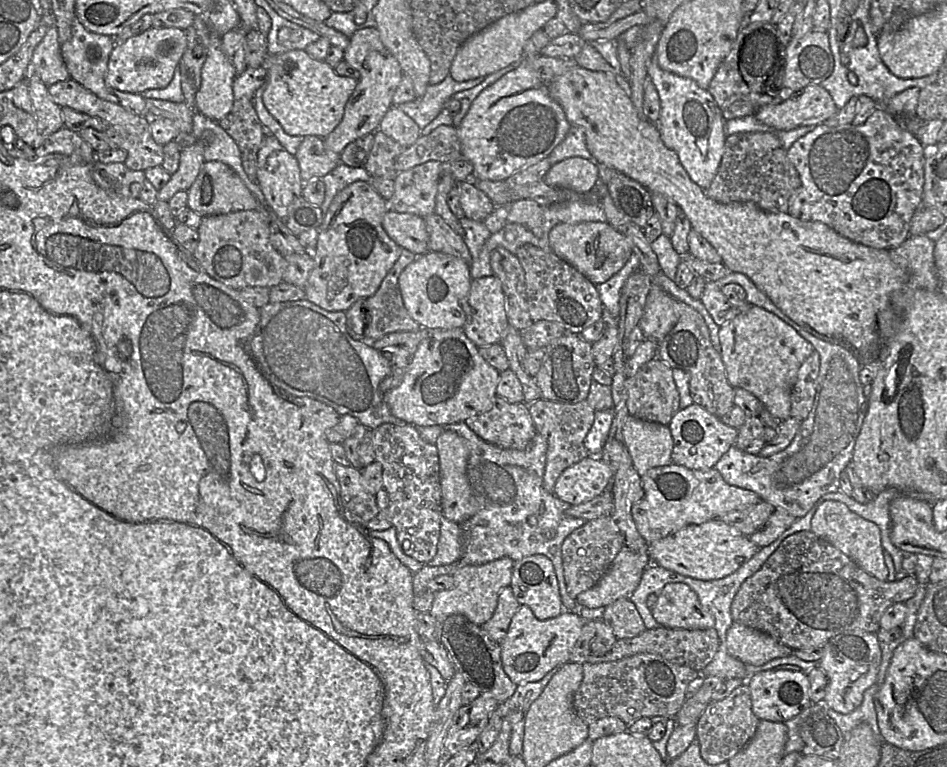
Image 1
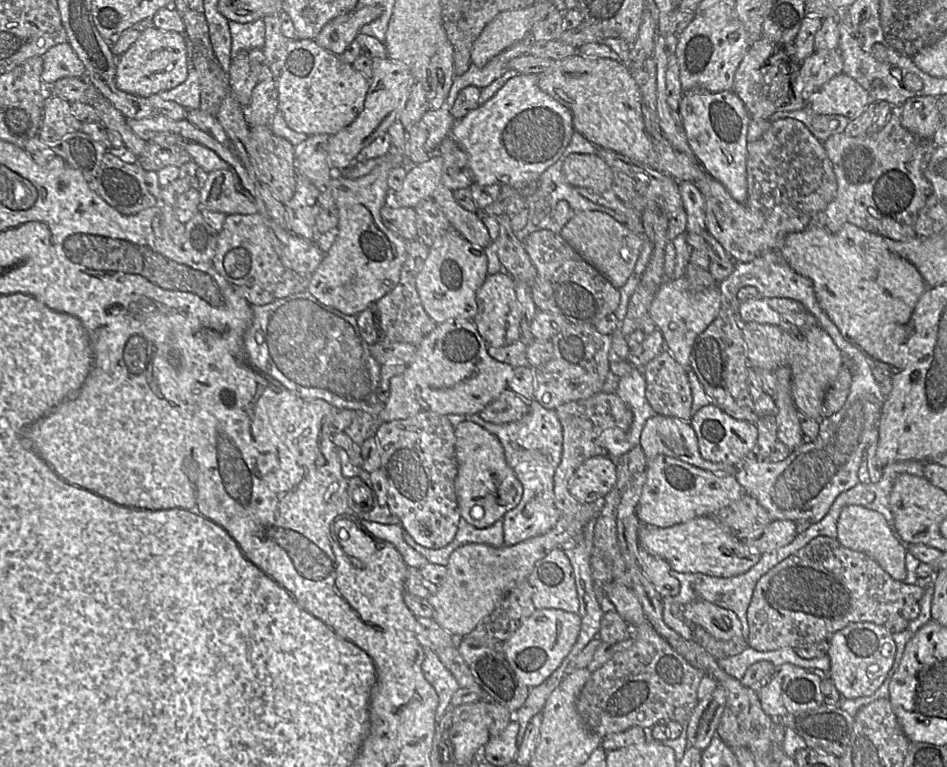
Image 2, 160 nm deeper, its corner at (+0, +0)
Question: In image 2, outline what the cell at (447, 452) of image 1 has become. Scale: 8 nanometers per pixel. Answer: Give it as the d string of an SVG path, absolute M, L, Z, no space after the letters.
M461 421L455 426L457 475L455 492L461 518L476 528L487 528L502 520L522 500L523 486L507 464L499 439L478 424Z

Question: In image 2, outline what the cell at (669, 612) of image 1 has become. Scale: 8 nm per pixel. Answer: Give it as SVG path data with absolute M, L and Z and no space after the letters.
M702 599L684 605L682 617L691 625L702 627L719 640L727 641L735 637L744 637L744 627L733 611Z

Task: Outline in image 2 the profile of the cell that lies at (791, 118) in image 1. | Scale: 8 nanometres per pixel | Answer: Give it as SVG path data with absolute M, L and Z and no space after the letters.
M847 74L830 79L807 100L806 107L817 115L858 118L871 102L870 93Z

